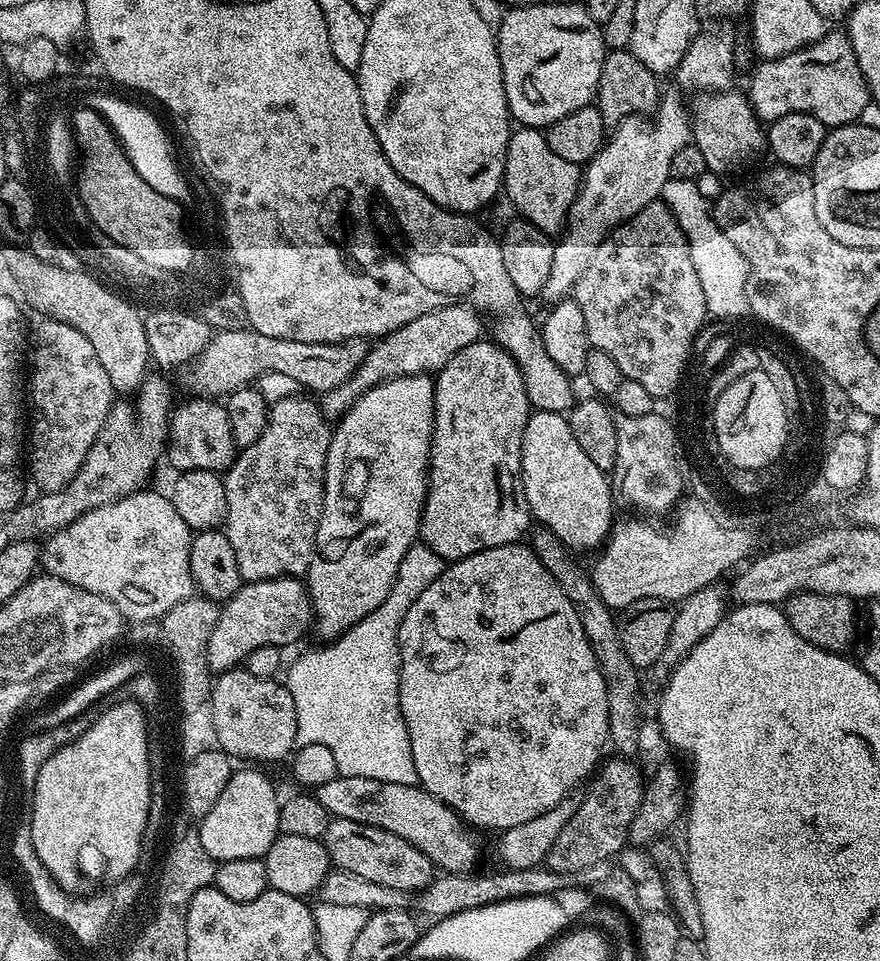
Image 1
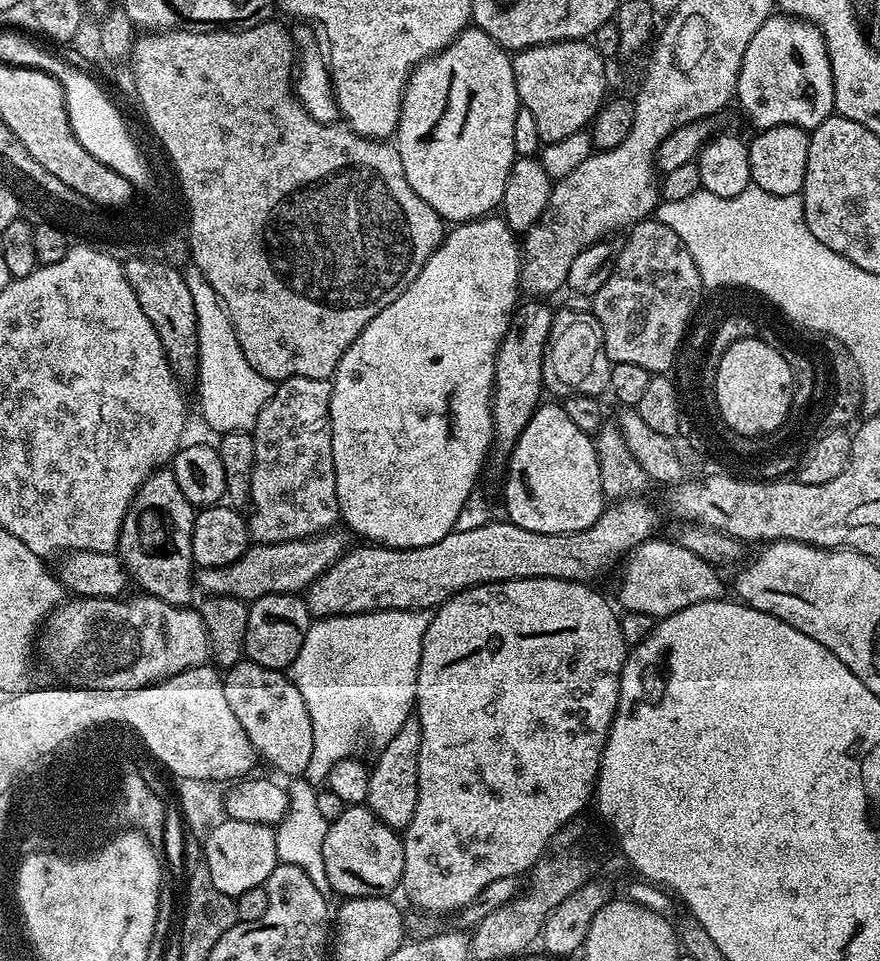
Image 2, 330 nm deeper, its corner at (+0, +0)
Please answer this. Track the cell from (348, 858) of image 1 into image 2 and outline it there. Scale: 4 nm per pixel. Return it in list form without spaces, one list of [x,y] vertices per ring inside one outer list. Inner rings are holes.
[[[414,714],[402,722],[394,738],[383,741],[380,757],[373,763],[368,776],[366,806],[386,826],[397,830],[407,828],[414,818],[414,806],[418,806],[418,754],[422,746],[422,726]]]

